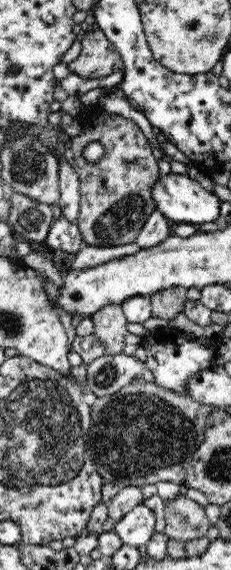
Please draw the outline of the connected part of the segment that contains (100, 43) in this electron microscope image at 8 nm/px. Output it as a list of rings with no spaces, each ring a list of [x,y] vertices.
[[[90,29],[81,39],[81,43],[80,55],[68,63],[71,73],[94,79],[124,71],[125,64],[120,53],[101,30]]]

